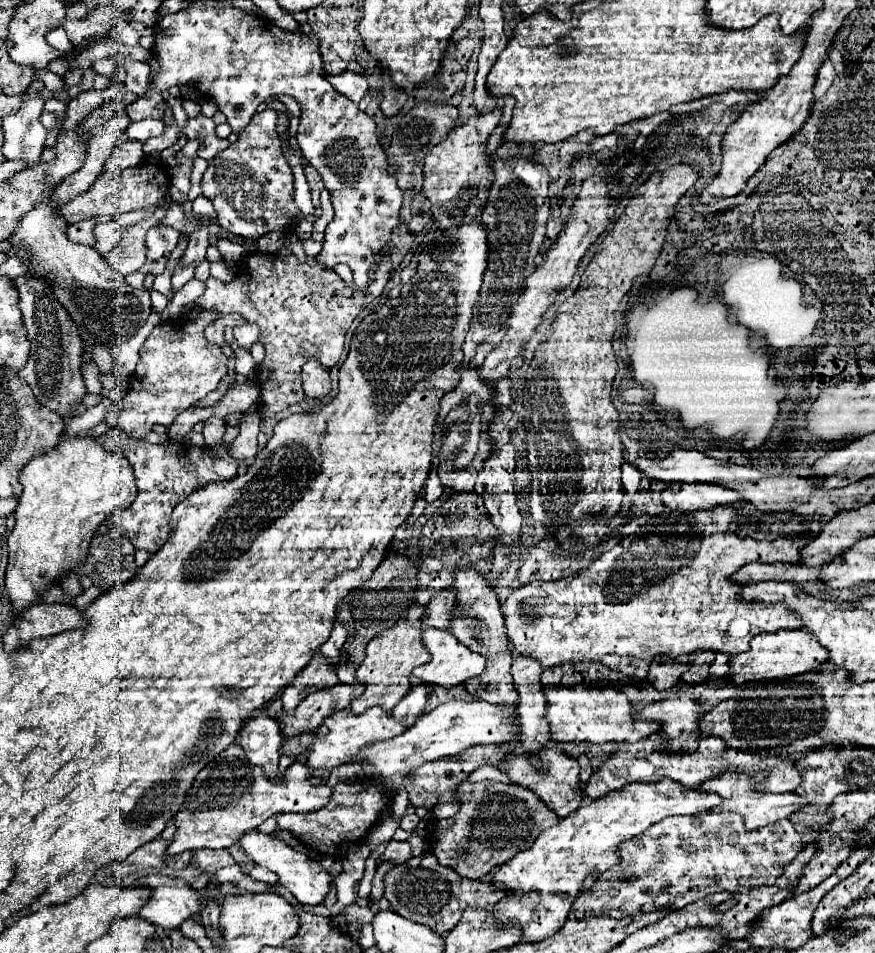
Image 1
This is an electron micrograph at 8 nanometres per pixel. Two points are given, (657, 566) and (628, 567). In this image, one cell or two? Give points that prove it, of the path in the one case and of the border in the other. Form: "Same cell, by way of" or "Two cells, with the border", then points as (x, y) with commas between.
Same cell, by way of (642, 564)

